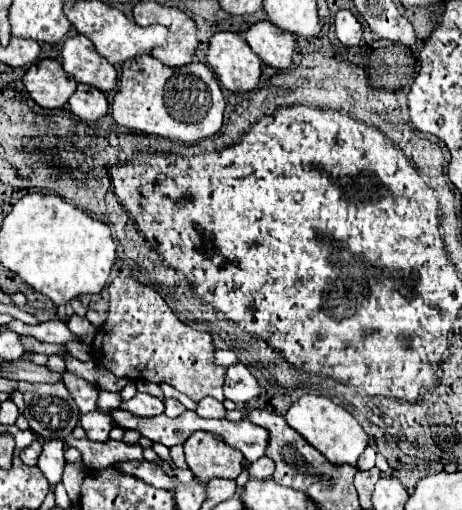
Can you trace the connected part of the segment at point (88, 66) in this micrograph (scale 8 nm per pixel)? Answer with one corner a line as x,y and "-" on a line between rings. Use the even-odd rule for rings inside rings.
74,35
64,41
62,47
62,67
72,75
78,83
92,85
100,91
112,91
118,83
118,71
110,65
98,51
92,41
84,35

